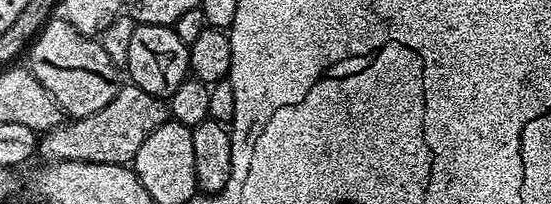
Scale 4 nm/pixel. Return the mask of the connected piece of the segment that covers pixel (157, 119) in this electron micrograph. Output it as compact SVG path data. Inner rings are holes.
M132 85L122 86L99 113L91 113L82 119L62 122L53 131L44 132L39 139L39 155L45 161L85 161L103 165L132 164L135 153L143 146L143 141L159 129L159 125L170 122L171 116L166 100Z

